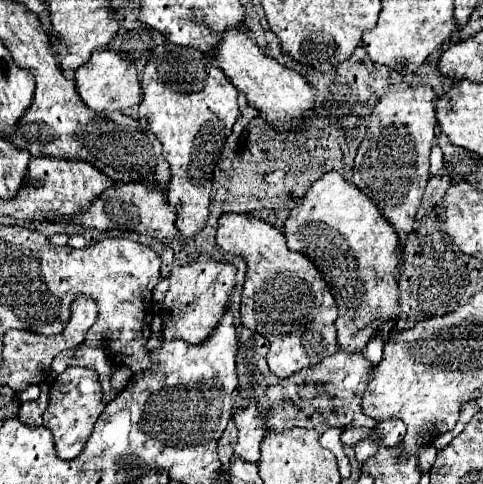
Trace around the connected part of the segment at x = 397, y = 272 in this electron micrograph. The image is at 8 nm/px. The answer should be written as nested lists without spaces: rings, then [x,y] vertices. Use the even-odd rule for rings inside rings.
[[[329,171],[319,181],[315,181],[301,203],[291,211],[285,221],[285,237],[289,249],[295,249],[309,257],[319,269],[321,277],[331,287],[331,293],[339,307],[337,325],[337,347],[345,353],[361,353],[375,331],[385,323],[395,323],[399,313],[399,279],[403,271],[403,245],[397,231],[375,207],[375,203],[353,183],[343,179],[341,173]]]

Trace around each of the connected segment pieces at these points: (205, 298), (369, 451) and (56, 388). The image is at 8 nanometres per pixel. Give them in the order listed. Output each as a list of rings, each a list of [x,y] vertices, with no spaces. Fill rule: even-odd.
[[[199,253],[191,263],[177,267],[169,273],[169,291],[163,299],[163,339],[185,339],[187,343],[199,343],[213,331],[215,323],[233,293],[237,269],[231,263],[215,261],[211,255]]]
[[[363,439],[363,441],[359,441],[353,449],[355,449],[355,459],[357,459],[357,463],[363,465],[367,459],[371,459],[371,457],[377,453],[379,445],[377,445],[373,439]]]
[[[67,367],[51,385],[49,393],[49,405],[43,413],[43,425],[53,433],[55,439],[55,449],[59,457],[77,457],[85,443],[87,437],[93,431],[95,421],[105,409],[103,401],[103,389],[97,373],[89,367]]]

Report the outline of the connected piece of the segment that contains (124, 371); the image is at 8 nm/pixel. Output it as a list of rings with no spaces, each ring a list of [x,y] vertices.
[[[121,365],[121,373],[113,373],[113,375],[111,375],[111,383],[113,383],[111,387],[113,387],[113,389],[117,387],[117,389],[121,391],[121,389],[129,383],[131,377],[133,377],[133,371],[129,371],[129,367]]]

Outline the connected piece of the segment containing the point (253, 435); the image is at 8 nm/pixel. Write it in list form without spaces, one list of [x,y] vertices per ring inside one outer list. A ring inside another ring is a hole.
[[[251,403],[247,409],[235,411],[233,421],[235,421],[237,431],[239,431],[239,441],[235,445],[235,455],[245,459],[245,461],[257,463],[259,457],[261,457],[259,455],[259,445],[261,445],[263,435],[267,431],[267,425],[263,423],[257,407]]]

